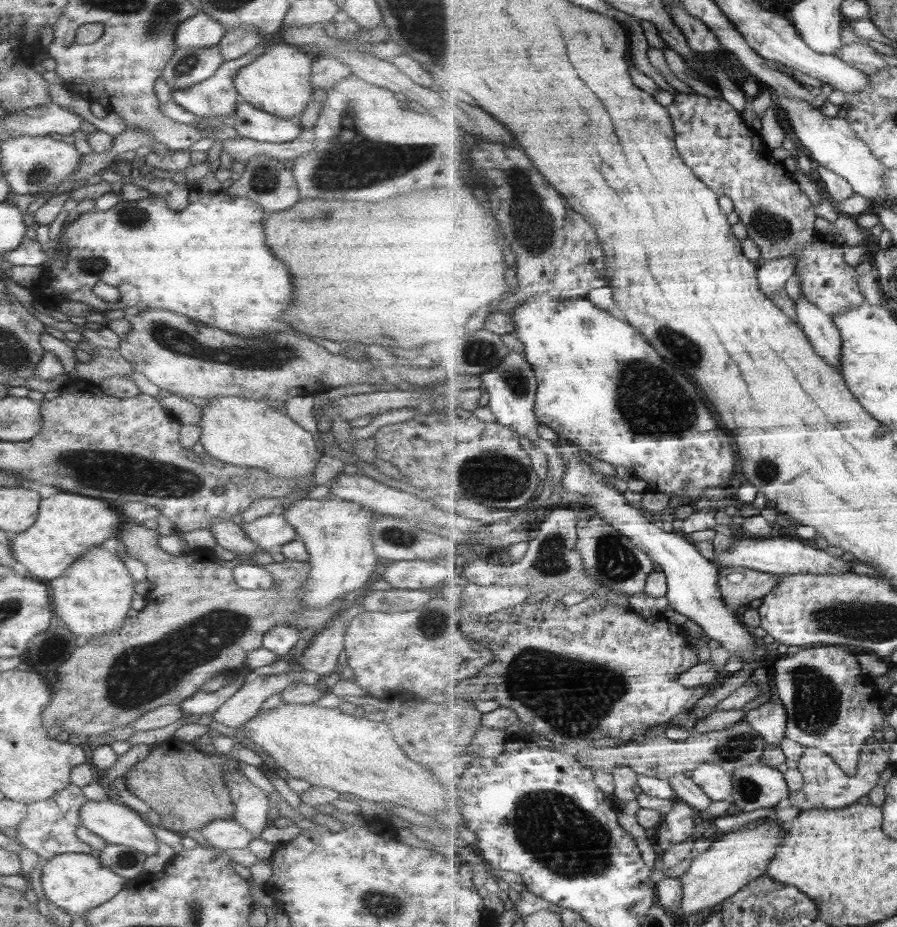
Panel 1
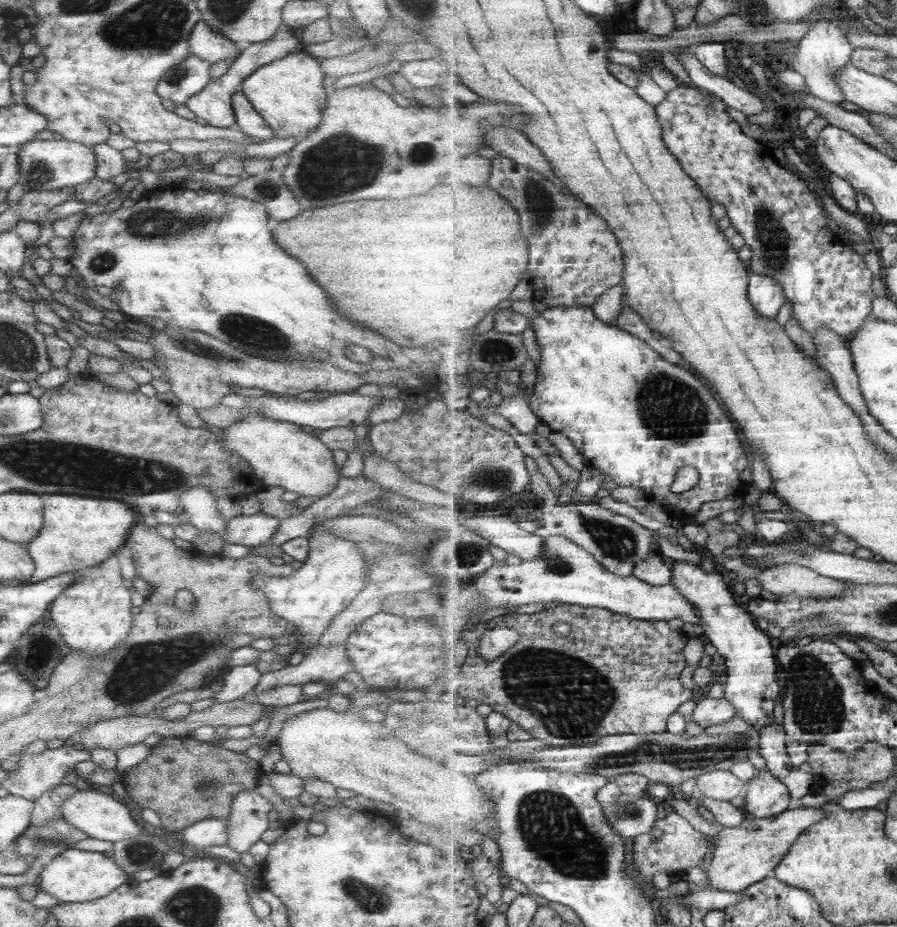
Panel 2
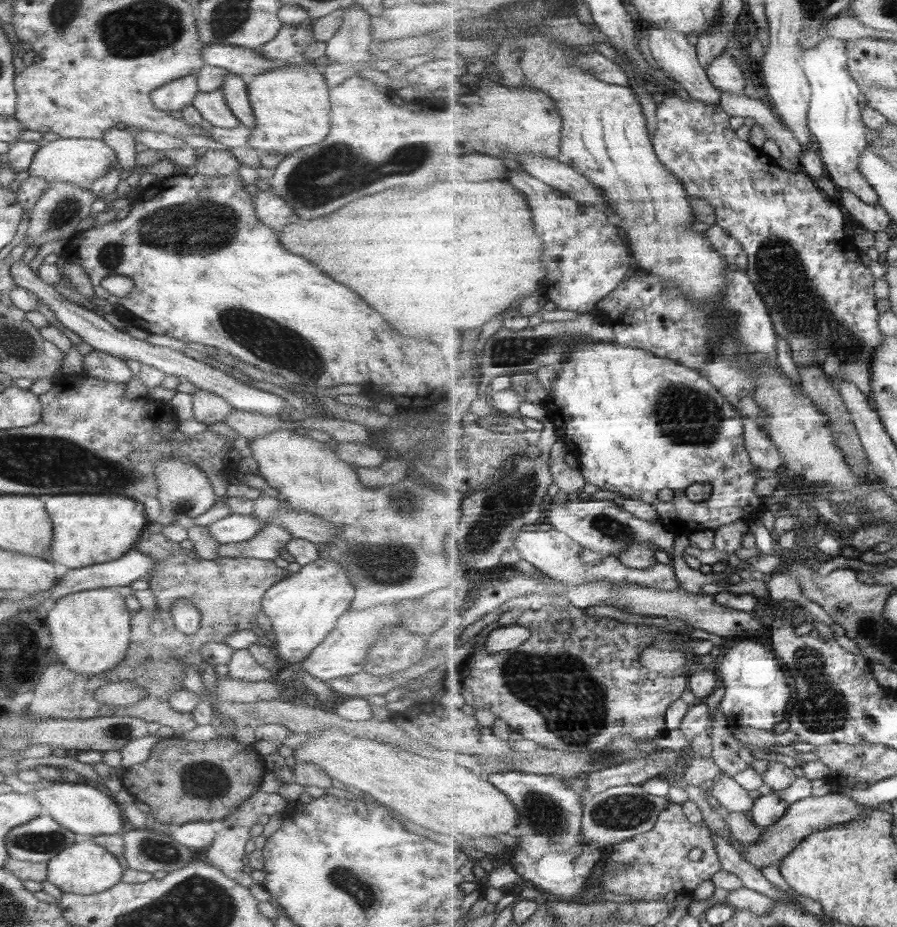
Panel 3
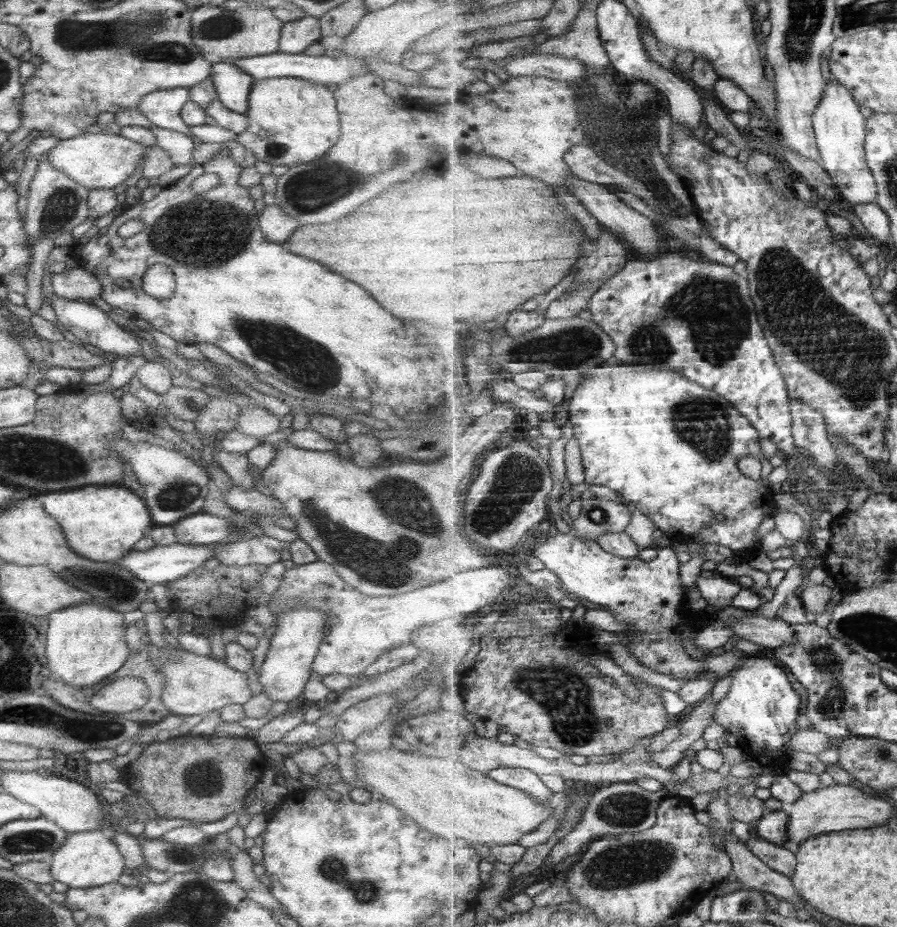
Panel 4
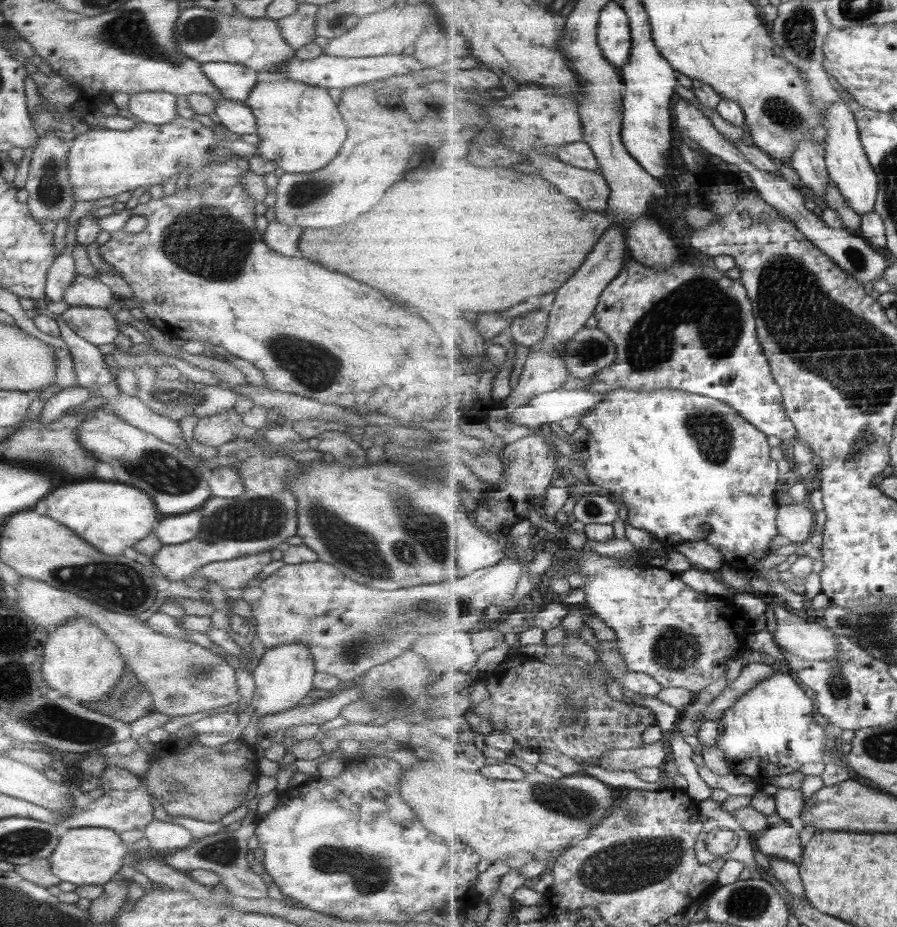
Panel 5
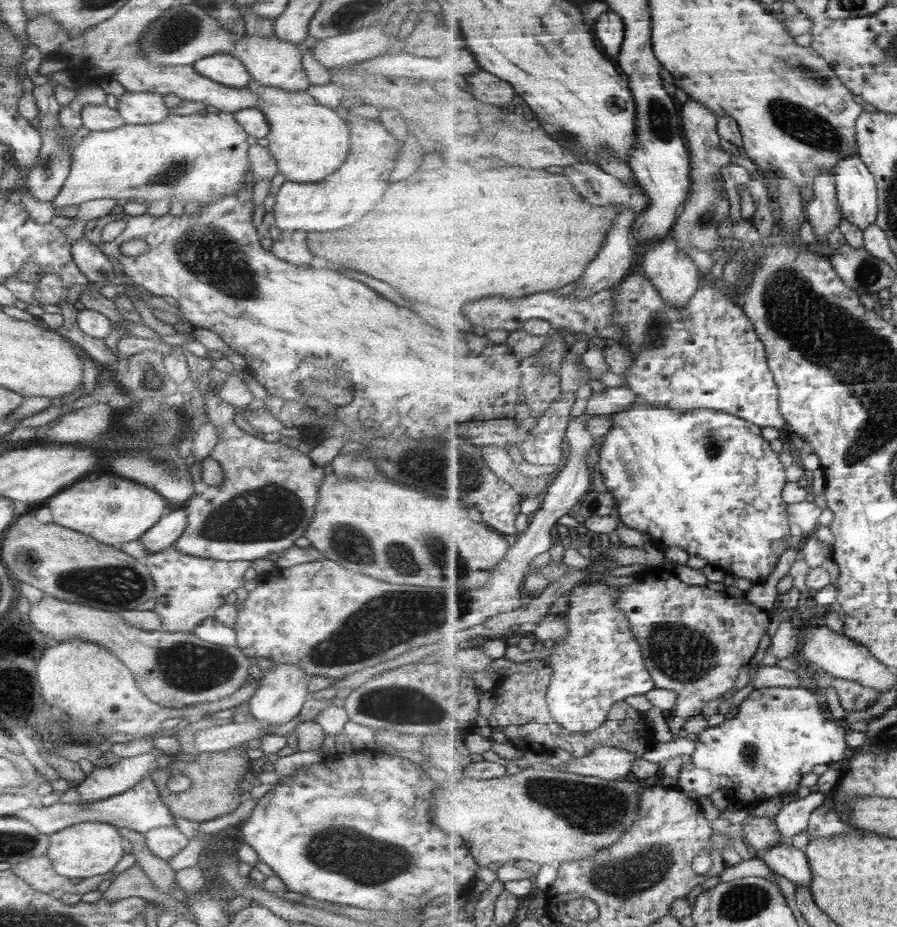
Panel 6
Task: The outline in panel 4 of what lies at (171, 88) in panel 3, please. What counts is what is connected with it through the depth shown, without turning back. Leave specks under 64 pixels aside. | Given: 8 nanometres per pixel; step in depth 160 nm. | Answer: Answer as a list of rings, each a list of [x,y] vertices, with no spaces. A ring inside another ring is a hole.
[[[187,88],[157,90],[142,96],[136,109],[139,110],[153,126],[190,135],[189,127],[181,120],[182,104],[188,99]]]

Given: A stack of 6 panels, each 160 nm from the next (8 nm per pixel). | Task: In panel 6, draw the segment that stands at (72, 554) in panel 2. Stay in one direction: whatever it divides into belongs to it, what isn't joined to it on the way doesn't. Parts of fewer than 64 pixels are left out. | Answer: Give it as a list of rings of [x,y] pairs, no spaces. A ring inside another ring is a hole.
[[[101,476],[95,482],[83,480],[47,500],[53,523],[116,549],[124,542],[138,540],[161,518],[167,506],[168,502],[153,490],[117,476]]]

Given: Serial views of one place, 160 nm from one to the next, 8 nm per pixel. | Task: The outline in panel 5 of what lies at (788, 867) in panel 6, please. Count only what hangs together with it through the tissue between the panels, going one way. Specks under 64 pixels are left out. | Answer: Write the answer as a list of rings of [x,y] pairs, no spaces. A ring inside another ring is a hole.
[[[774,818],[769,829],[755,837],[755,842],[758,850],[767,857],[778,856],[799,865],[803,860],[803,842],[789,821]]]

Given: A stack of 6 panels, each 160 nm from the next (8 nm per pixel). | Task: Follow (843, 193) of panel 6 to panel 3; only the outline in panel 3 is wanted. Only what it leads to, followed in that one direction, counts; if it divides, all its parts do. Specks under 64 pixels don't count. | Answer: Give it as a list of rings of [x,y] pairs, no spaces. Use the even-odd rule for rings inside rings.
[[[819,37],[818,45],[808,49],[799,64],[805,69],[812,84],[812,102],[808,110],[808,125],[818,142],[829,178],[840,191],[848,190],[868,204],[879,205],[876,188],[860,171],[864,150],[871,146],[867,127],[861,116],[864,93],[848,69],[848,49],[845,40],[837,37]]]

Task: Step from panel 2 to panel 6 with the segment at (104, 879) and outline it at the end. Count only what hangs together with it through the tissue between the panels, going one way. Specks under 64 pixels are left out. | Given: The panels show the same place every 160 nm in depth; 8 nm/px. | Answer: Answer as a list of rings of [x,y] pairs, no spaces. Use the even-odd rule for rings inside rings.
[[[96,821],[79,822],[49,835],[44,855],[49,859],[51,868],[59,876],[66,879],[83,879],[109,872],[124,853],[123,845],[124,841],[117,828]]]

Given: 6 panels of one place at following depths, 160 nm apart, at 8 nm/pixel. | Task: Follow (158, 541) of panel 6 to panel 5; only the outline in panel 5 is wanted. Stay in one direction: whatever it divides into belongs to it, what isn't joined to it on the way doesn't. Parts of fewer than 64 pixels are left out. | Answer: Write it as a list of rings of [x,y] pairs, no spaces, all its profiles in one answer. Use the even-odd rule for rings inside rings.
[[[198,510],[159,518],[155,524],[155,536],[162,545],[181,544],[196,537],[200,531]]]

